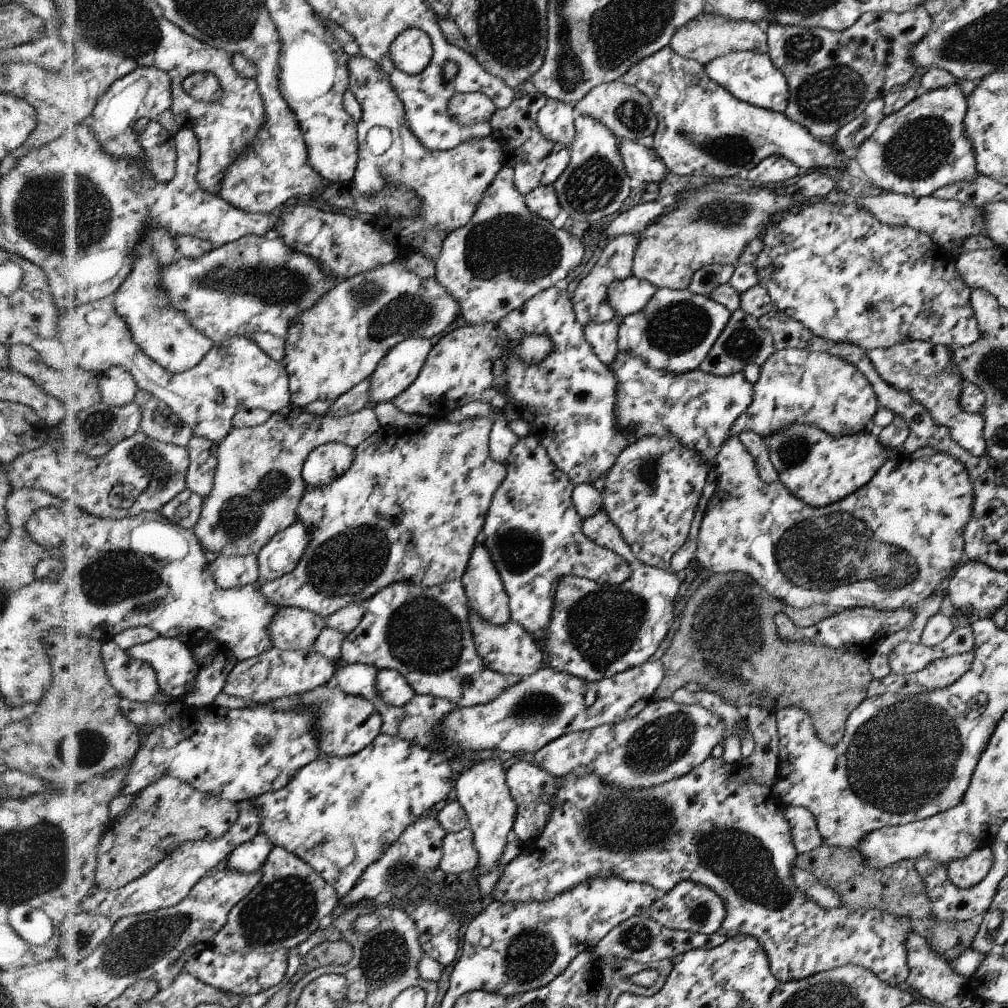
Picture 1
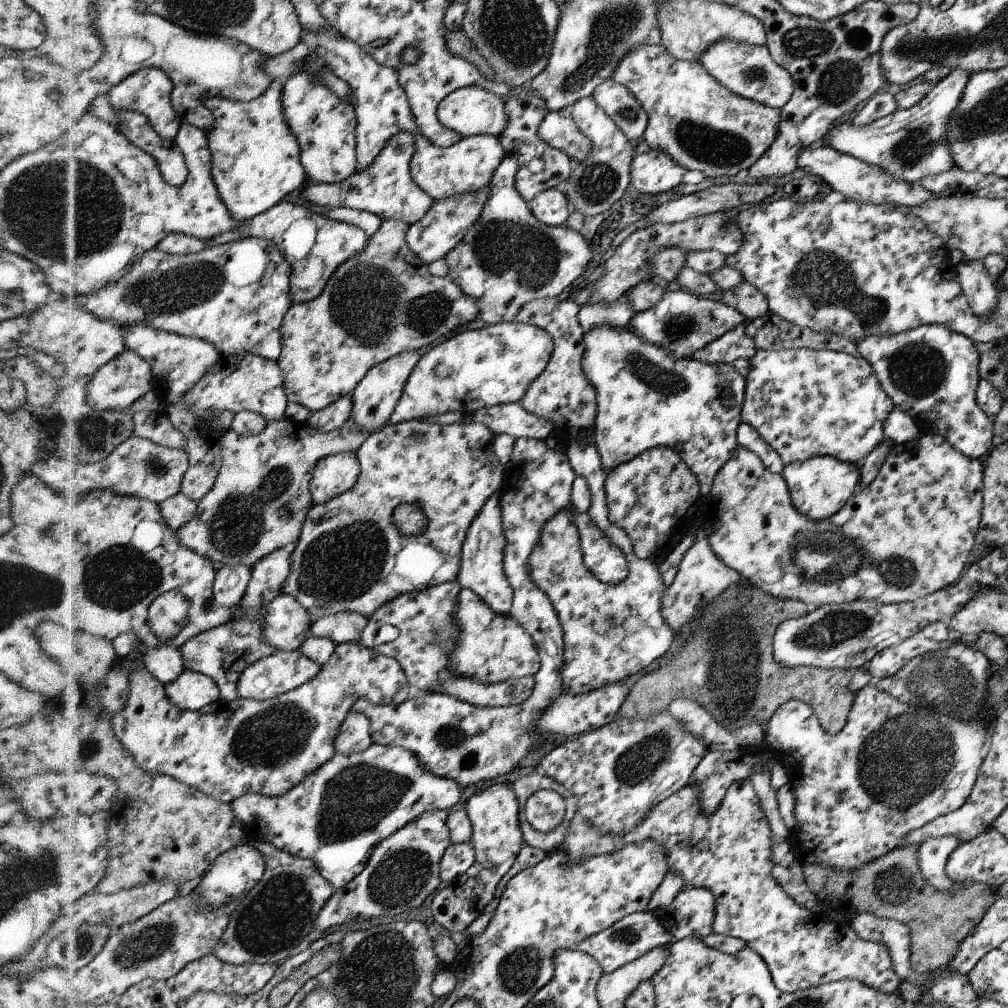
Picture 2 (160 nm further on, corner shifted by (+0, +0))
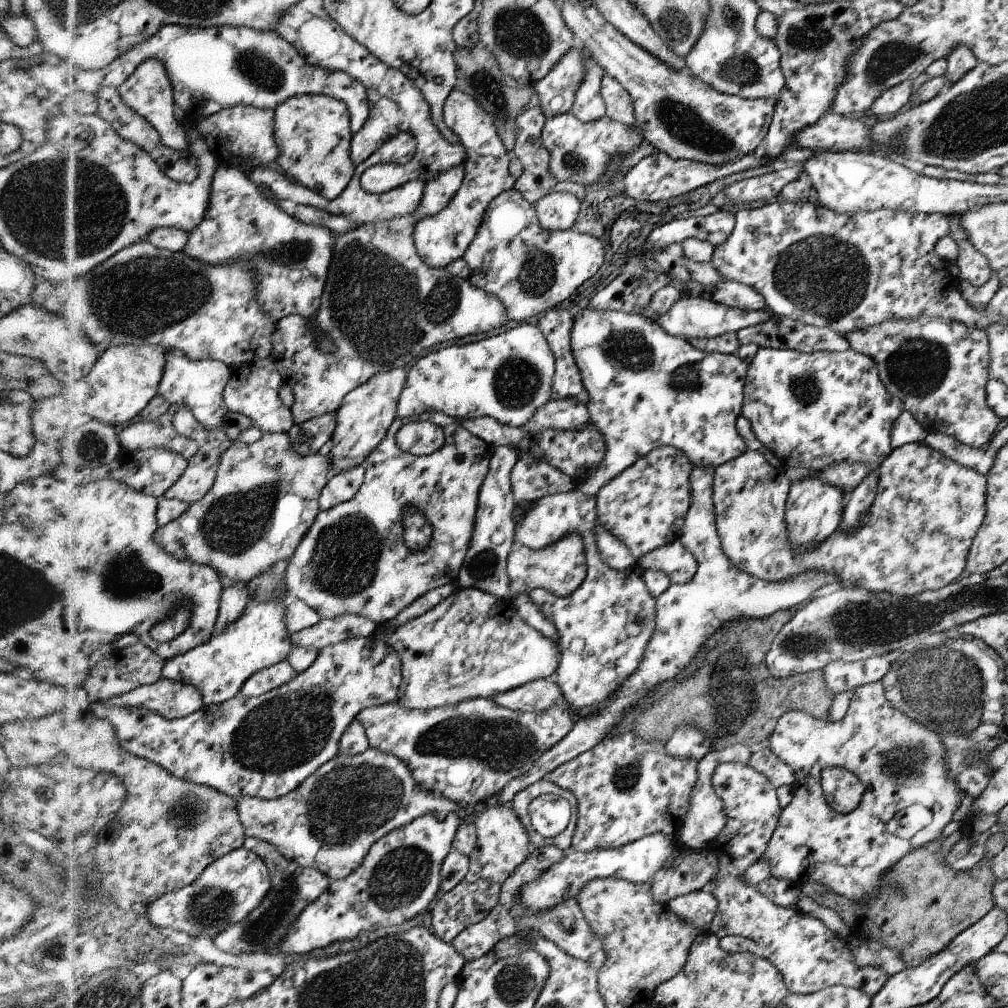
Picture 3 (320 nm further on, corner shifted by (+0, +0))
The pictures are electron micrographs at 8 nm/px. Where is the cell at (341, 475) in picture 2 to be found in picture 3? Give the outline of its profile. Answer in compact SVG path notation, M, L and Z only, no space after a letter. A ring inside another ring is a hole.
M362 465L333 474L329 478L328 484L320 490L319 511L326 511L336 504L348 501L360 487L363 475Z

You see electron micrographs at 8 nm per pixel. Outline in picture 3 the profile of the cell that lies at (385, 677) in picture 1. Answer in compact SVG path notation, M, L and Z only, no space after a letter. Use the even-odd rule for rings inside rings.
M375 635L346 638L324 646L313 664L291 682L270 690L258 697L246 697L239 693L218 705L203 706L189 716L171 719L147 709L105 707L94 703L86 708L99 718L107 719L116 726L124 750L145 757L165 767L175 776L200 785L211 785L235 798L259 797L276 799L299 788L324 762L339 753L339 740L344 730L357 717L360 710L393 703L399 692L400 657L384 640Z

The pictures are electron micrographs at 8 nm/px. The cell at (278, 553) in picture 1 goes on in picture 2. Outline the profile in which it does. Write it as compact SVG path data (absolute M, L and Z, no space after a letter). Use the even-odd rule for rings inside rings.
M296 544L276 550L254 566L248 592L234 612L232 621L201 633L180 648L185 668L213 678L220 688L221 698L227 704L233 704L240 697L240 678L245 670L279 651L266 637L266 617L270 613L272 602L285 593L285 581L292 571L292 554Z

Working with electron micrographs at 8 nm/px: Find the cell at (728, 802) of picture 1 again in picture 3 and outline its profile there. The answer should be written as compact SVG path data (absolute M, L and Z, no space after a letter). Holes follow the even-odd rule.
M721 763L715 767L711 777L713 795L719 797L724 804L726 821L720 833L708 844L706 852L717 855L718 871L712 878L709 890L717 899L718 905L715 916L707 928L707 932L716 935L718 939L729 935L745 937L756 942L758 956L768 959L781 974L784 980L783 991L793 991L795 994L809 994L831 985L844 985L872 997L879 992L887 982L886 971L866 965L859 968L854 955L846 950L844 942L833 936L819 919L805 917L801 912L791 907L780 907L765 898L760 891L742 882L740 874L760 856L768 846L773 832L776 830L780 814L783 810L776 797L776 788L770 780L760 772L743 763Z

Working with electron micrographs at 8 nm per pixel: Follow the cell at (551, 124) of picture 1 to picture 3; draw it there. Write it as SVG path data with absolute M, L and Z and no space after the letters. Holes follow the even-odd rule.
M567 112L546 119L540 132L540 141L550 156L548 173L551 178L589 188L595 186L606 172L606 165L611 161L611 156L627 156L641 144L641 133L637 128L614 121L607 116L582 123L576 115Z

